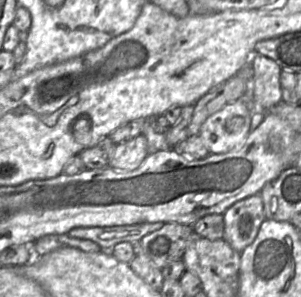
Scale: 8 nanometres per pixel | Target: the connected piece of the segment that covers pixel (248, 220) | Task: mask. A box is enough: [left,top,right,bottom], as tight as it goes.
[223,193,266,253]

